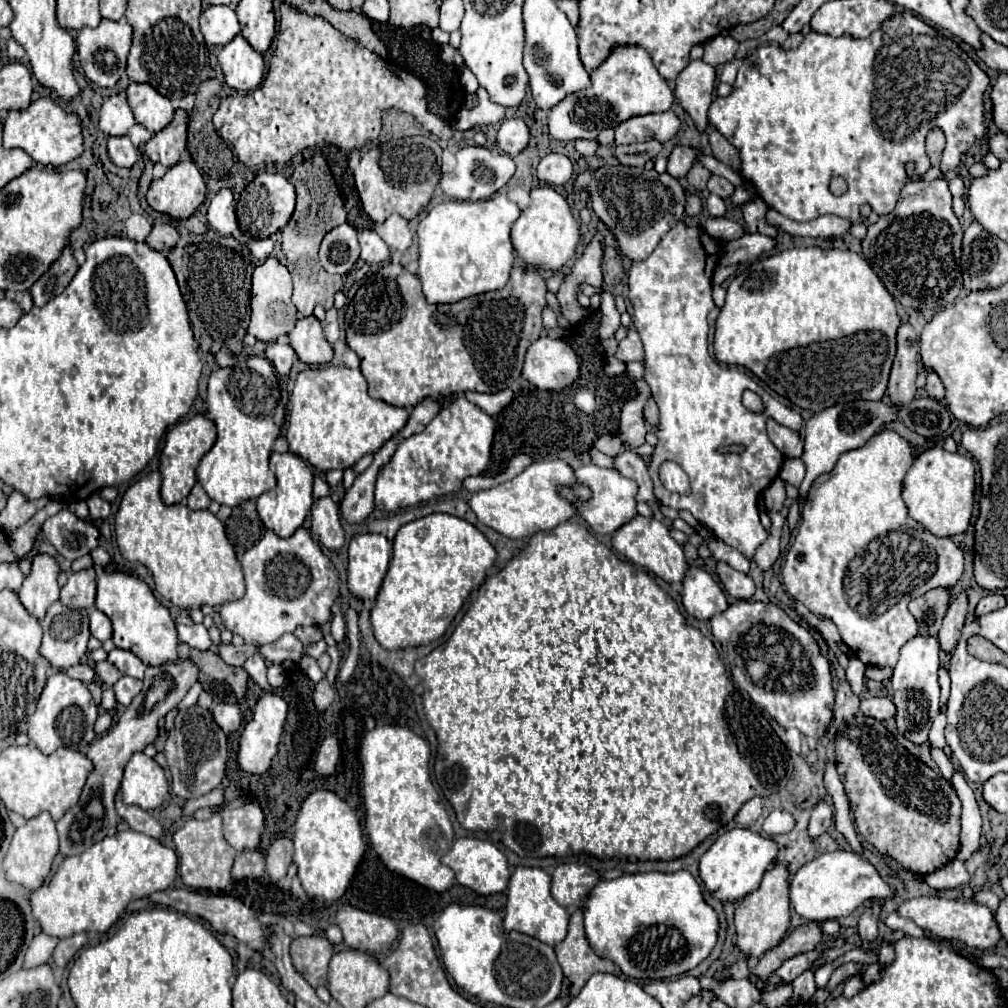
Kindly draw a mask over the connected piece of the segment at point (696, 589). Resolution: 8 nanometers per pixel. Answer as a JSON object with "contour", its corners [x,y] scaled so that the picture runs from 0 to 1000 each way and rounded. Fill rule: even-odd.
{"contour":[[[685,562],[679,573],[677,599],[681,607],[692,615],[704,615],[722,603],[718,585],[708,577],[708,573],[696,565]]]}

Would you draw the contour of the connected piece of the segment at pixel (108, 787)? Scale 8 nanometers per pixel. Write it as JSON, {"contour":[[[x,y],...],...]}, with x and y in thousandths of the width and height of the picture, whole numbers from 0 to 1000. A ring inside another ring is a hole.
{"contour":[[[187,653],[177,659],[163,659],[157,663],[147,661],[143,669],[143,685],[133,692],[133,696],[123,704],[119,710],[119,716],[107,724],[105,730],[97,732],[87,742],[87,752],[93,756],[93,766],[87,770],[87,776],[81,784],[81,790],[77,798],[63,808],[63,812],[58,815],[58,827],[60,827],[60,847],[71,849],[81,847],[91,837],[105,831],[107,823],[115,817],[117,808],[113,802],[113,790],[117,786],[117,778],[121,776],[121,764],[127,752],[133,746],[141,746],[145,738],[153,736],[157,730],[157,712],[165,710],[171,702],[179,698],[179,694],[185,690],[188,681],[196,675],[196,661],[188,657]]]}

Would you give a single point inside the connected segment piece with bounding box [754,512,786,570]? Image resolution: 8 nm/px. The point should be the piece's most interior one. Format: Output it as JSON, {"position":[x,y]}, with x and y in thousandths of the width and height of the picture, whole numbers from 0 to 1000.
{"position":[762,548]}

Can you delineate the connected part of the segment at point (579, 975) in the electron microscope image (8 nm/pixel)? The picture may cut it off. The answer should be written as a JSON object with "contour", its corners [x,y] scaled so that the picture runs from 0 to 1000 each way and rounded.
{"contour":[[[571,903],[565,909],[563,929],[552,938],[554,954],[560,962],[560,968],[565,972],[565,986],[571,988],[583,970],[591,964],[611,964],[609,954],[603,950],[593,950],[585,937],[581,935],[581,925],[577,919],[577,903]]]}

